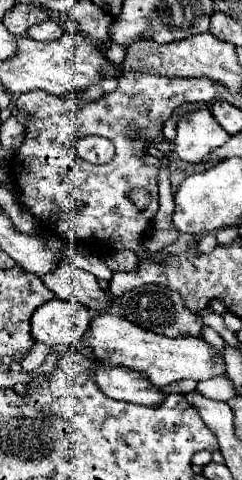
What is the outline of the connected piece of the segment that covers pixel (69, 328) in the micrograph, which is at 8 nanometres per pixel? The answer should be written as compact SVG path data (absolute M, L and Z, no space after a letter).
M54 298L44 302L32 316L32 338L44 344L70 346L90 326L90 310L84 304Z

